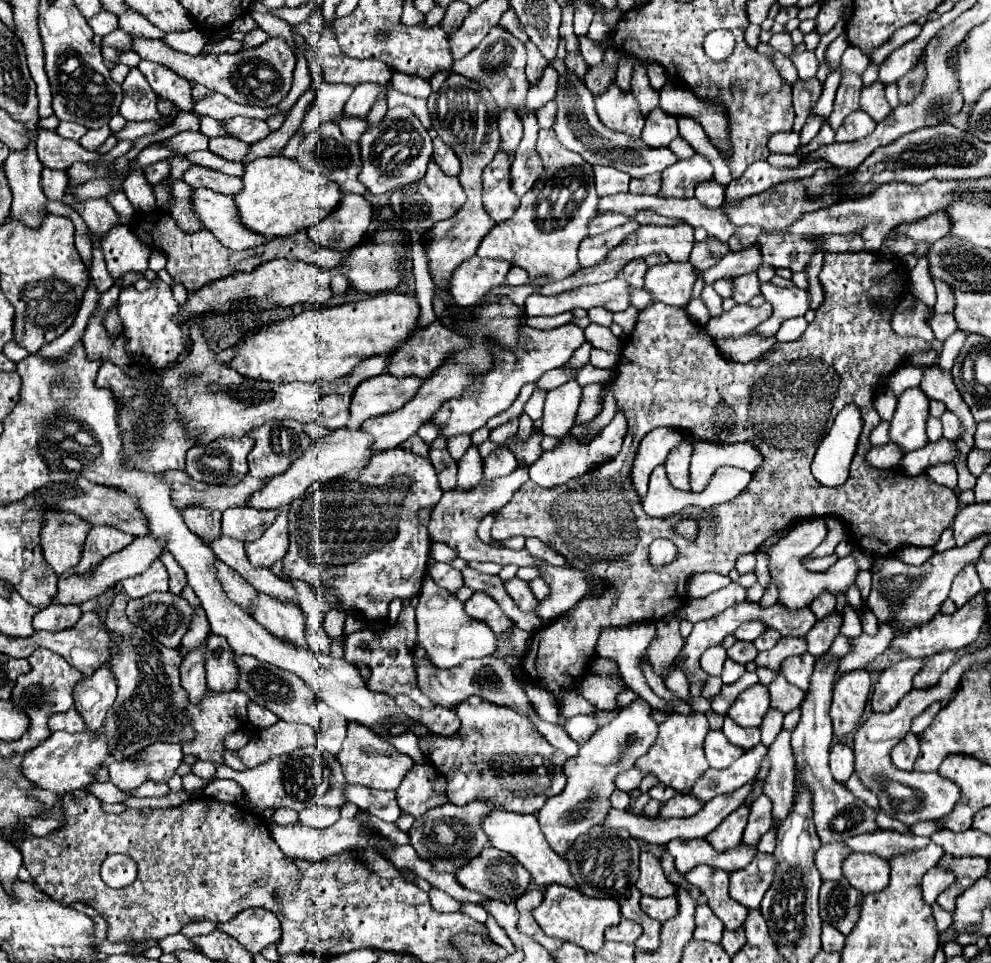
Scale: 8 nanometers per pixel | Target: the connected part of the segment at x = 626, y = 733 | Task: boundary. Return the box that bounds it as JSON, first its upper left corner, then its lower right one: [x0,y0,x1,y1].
[539,700,657,856]

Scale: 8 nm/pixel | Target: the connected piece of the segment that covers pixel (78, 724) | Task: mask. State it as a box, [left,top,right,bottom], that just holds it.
[49,708,87,732]

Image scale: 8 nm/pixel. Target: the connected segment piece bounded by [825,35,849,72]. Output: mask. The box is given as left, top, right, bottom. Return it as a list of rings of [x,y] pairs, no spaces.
[[[846,35],[839,36],[828,46],[825,57],[829,65],[834,65],[830,67],[830,72],[833,72],[838,67],[841,57],[848,46],[849,43]]]

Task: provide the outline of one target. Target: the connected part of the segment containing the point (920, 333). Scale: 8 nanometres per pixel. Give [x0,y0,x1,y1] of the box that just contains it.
[891,302,933,342]

